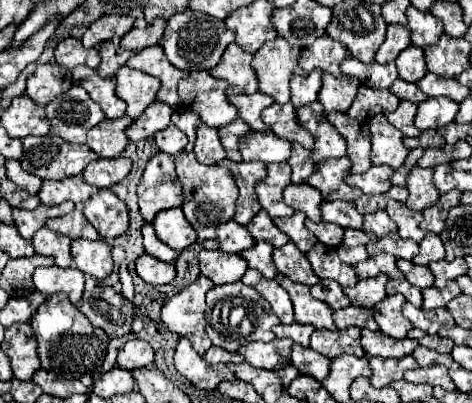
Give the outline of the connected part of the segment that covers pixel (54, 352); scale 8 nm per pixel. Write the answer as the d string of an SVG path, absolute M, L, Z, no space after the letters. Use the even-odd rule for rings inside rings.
M54 293L46 297L40 309L32 315L30 325L38 341L40 365L46 371L60 375L62 379L82 379L84 375L90 375L102 367L110 339L104 335L104 331L98 331L92 327L92 323L88 323L88 319L68 301L68 295Z

